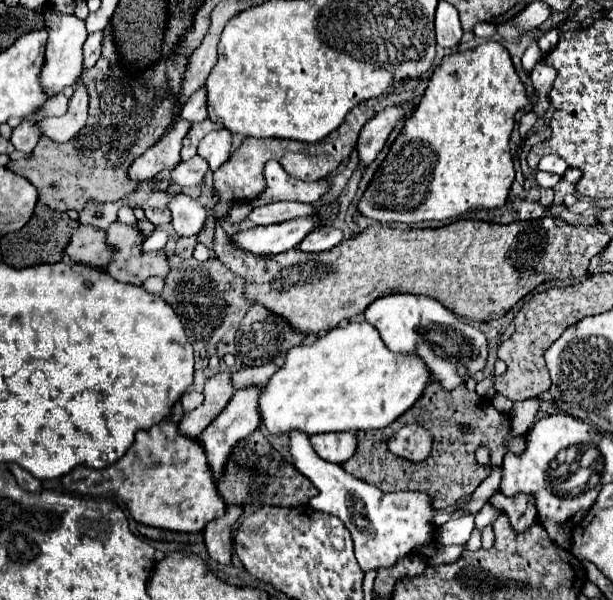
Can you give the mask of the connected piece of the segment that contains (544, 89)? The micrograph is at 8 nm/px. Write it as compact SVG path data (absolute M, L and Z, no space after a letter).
M544 57L538 59L538 63L534 65L532 73L530 73L532 85L538 93L538 101L532 105L532 111L536 111L538 117L544 117L546 111L550 109L550 89L556 81L556 69L548 63L544 63Z

